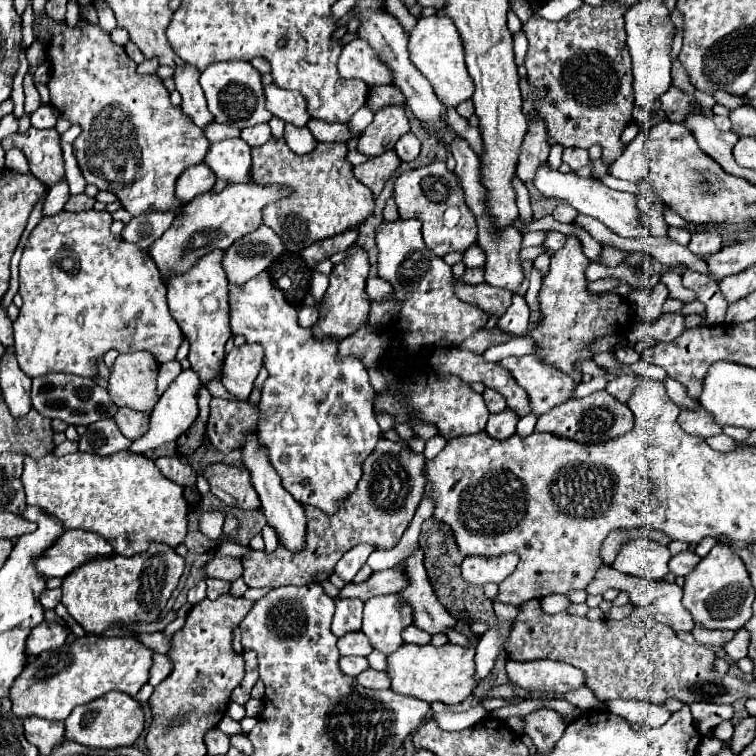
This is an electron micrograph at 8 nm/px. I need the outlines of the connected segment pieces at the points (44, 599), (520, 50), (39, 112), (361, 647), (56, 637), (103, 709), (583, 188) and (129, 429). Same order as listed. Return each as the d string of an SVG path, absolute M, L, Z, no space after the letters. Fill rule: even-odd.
M44 589L40 595L40 603L44 609L54 609L62 597L60 589Z
M520 29L520 31L514 35L514 51L516 51L516 63L518 63L518 65L524 63L526 49L528 49L528 39L526 39L526 33Z
M40 105L30 117L30 121L32 121L32 125L36 125L36 129L54 127L56 119L58 119L58 111L54 111L54 107L50 107L50 105Z
M352 631L338 637L338 649L340 655L364 655L364 657L370 655L372 651L370 641L366 639L366 635L362 635L362 631Z
M42 621L38 627L32 629L32 633L26 639L26 655L36 657L42 651L52 651L62 647L66 641L66 631L60 623L54 621Z
M110 691L104 697L98 697L86 705L74 707L66 719L66 739L80 743L84 747L96 747L96 749L134 745L142 729L144 729L144 713L140 705L130 695L120 691Z
M546 163L538 165L538 171L534 173L532 179L534 187L544 195L544 197L558 197L564 199L566 203L570 203L576 211L590 215L598 221L602 221L608 229L612 229L616 235L620 237L646 237L650 235L650 229L642 223L640 219L640 211L638 211L638 199L636 195L624 193L624 191L614 191L610 187L606 187L602 181L594 179L594 177L580 177L574 171L568 173L560 173L558 169L552 169Z
M118 407L118 411L114 413L112 419L116 421L122 435L126 435L128 439L136 439L148 427L148 421L144 419L144 413L138 413L138 411L128 409L128 407Z

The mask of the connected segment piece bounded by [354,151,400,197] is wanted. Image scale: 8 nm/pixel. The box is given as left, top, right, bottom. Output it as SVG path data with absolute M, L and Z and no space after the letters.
M386 151L384 155L370 157L366 163L354 167L354 175L358 181L362 181L366 187L370 187L374 197L378 197L386 179L392 177L392 173L398 169L398 165L400 165L398 155L394 151Z

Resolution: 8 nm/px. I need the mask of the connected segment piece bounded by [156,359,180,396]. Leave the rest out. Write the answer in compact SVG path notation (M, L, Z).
M176 359L170 363L162 363L158 371L158 379L156 379L157 394L161 396L178 375L180 375L180 363Z

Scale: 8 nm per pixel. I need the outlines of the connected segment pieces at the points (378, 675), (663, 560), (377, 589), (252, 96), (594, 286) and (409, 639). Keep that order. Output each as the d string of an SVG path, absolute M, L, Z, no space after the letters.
M366 669L356 677L356 683L362 687L370 687L370 689L388 689L388 675L384 671L376 671L376 669Z
M638 539L622 547L612 567L626 575L638 575L648 581L660 581L668 575L668 559L668 547L650 543L650 539Z
M386 569L372 573L364 583L346 583L344 589L340 589L340 599L346 597L358 597L362 601L376 597L376 595L388 595L388 593L398 593L402 587L406 587L406 575L398 569Z
M230 61L230 63L214 63L214 67L208 67L202 77L200 85L206 93L208 111L214 115L216 123L234 123L234 127L250 127L258 123L270 121L270 111L264 107L264 95L262 95L262 81L260 73L248 63L248 61Z
M602 278L594 282L588 281L587 289L590 292L607 292L612 291L614 288L622 284L621 279L616 278Z
M410 625L410 627L406 627L406 629L402 631L402 639L404 639L406 643L418 643L418 645L424 645L424 643L430 641L430 635L428 635L426 631L422 631L422 629Z

